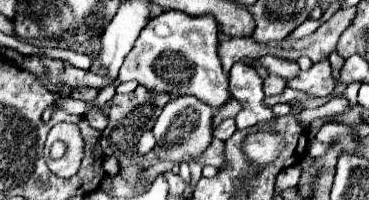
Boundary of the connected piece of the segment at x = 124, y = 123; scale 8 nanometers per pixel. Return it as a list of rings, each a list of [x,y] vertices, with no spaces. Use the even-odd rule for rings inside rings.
[[[138,86],[132,94],[116,94],[112,98],[112,106],[110,106],[110,116],[108,116],[108,126],[102,132],[102,152],[106,156],[116,156],[120,160],[120,176],[124,180],[128,180],[130,184],[136,184],[136,180],[140,178],[144,164],[142,164],[142,156],[136,152],[136,144],[142,136],[144,130],[152,128],[158,114],[162,112],[162,108],[166,106],[166,102],[170,102],[174,96],[170,94],[154,94],[150,90],[146,90],[144,86]]]

